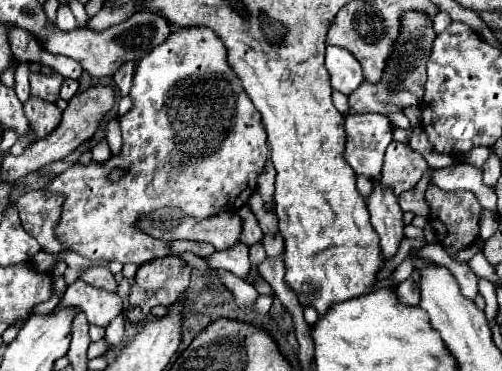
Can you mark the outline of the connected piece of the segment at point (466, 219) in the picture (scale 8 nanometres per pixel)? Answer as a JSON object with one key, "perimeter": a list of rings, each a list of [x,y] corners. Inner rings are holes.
{"perimeter":[[[428,186],[426,202],[438,240],[450,252],[468,248],[478,238],[482,206],[472,192],[442,192]]]}

